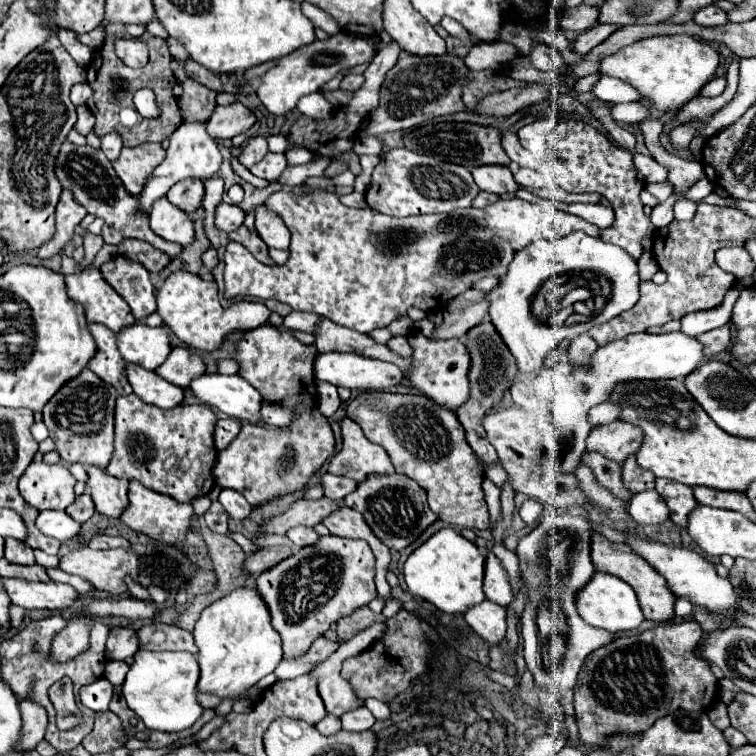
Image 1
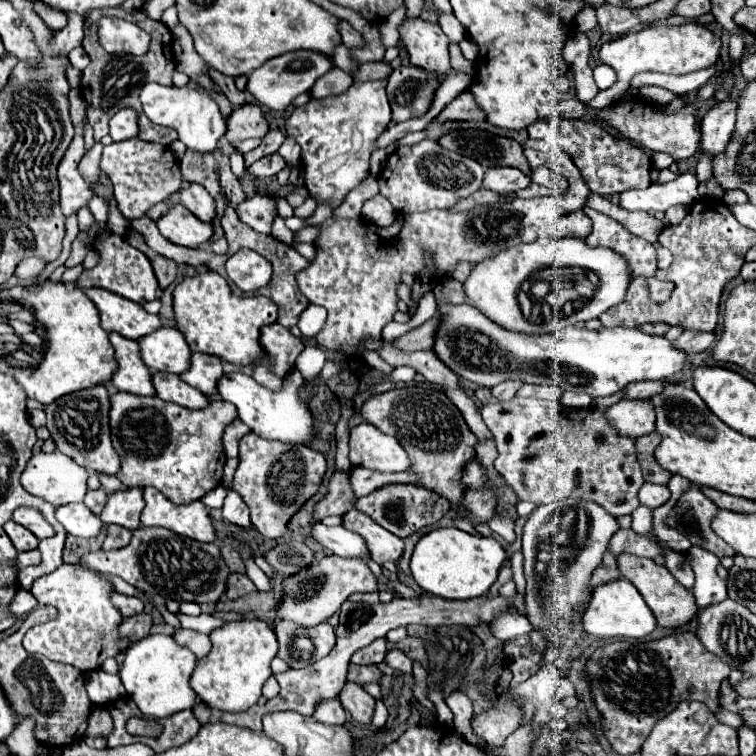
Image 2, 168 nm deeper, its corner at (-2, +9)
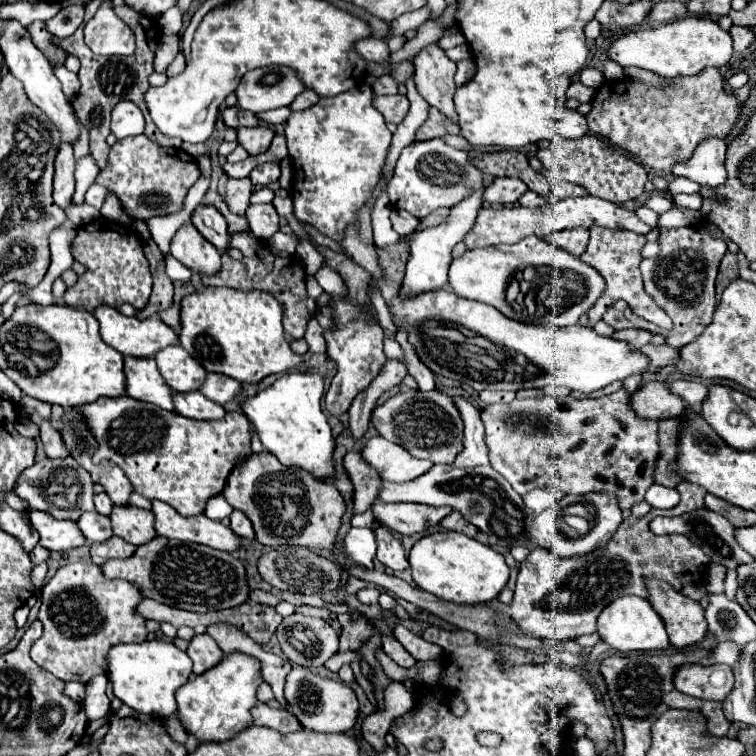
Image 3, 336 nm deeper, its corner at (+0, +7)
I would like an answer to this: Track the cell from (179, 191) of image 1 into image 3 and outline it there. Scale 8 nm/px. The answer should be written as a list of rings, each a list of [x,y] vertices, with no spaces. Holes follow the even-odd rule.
[[[198,207],[192,213],[192,225],[220,253],[228,251],[228,247],[230,247],[230,233],[228,233],[226,219],[220,215],[220,211],[216,211],[214,207]]]

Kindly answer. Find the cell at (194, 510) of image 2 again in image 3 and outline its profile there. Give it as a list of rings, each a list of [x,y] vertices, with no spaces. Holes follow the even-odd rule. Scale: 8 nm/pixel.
[[[152,501],[152,513],[156,517],[156,531],[162,537],[200,543],[226,553],[240,549],[240,539],[232,533],[232,529],[220,521],[208,519],[206,515],[182,517],[176,509],[160,501]]]

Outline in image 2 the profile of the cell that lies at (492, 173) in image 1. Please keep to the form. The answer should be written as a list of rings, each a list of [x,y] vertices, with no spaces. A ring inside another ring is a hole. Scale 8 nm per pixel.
[[[490,167],[484,175],[484,183],[486,189],[496,191],[500,195],[508,195],[512,191],[520,191],[524,187],[530,185],[530,177],[524,175],[520,169],[516,167]]]

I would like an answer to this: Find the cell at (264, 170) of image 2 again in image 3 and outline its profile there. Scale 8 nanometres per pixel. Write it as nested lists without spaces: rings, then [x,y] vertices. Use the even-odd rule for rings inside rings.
[[[264,163],[262,167],[256,167],[250,173],[252,185],[268,185],[278,181],[278,177],[280,177],[280,167],[276,163]]]

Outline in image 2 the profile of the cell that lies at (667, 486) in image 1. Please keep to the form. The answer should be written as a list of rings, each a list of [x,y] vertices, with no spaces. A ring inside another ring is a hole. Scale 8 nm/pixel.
[[[690,485],[676,507],[668,517],[668,525],[684,533],[692,545],[700,545],[718,557],[736,555],[730,545],[726,545],[712,529],[710,517],[714,517],[714,509],[718,509],[700,489],[698,485]]]

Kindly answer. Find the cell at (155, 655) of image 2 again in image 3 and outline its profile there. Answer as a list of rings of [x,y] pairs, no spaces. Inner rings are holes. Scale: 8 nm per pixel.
[[[144,641],[144,643],[118,643],[108,651],[108,679],[112,693],[138,713],[166,717],[176,711],[174,693],[182,687],[192,673],[192,659],[170,641]]]

